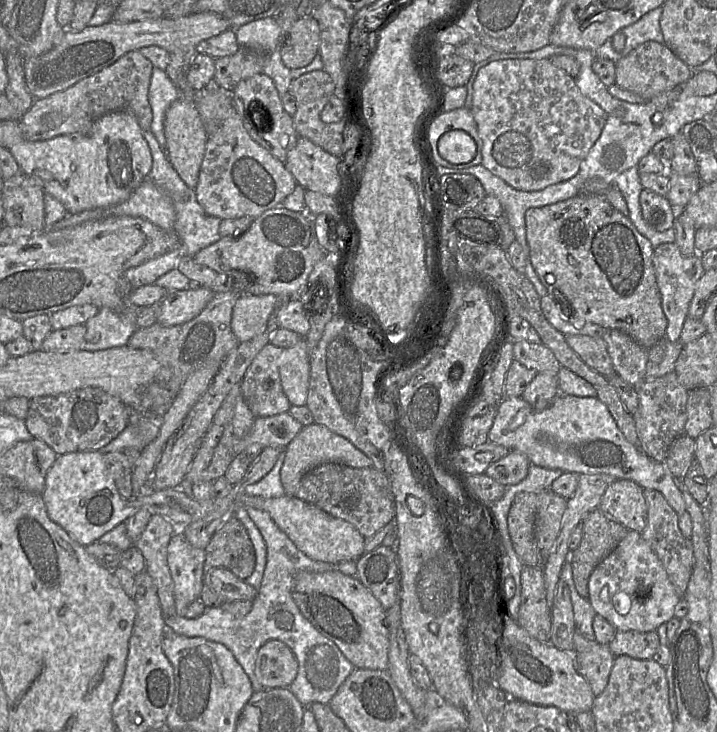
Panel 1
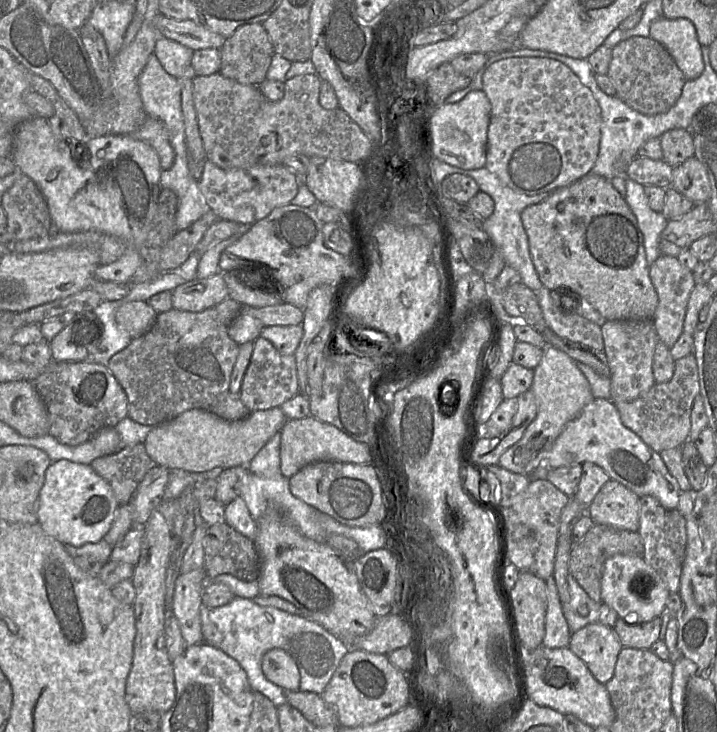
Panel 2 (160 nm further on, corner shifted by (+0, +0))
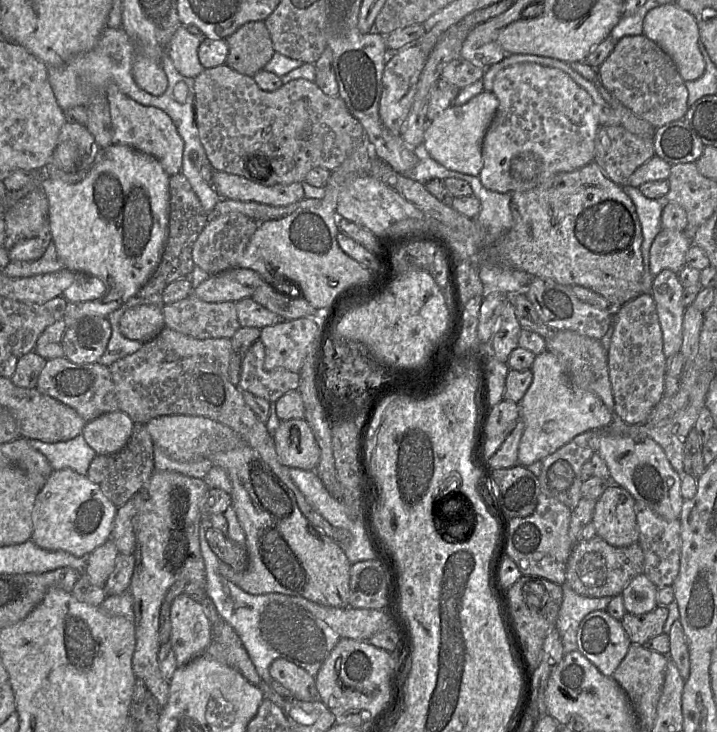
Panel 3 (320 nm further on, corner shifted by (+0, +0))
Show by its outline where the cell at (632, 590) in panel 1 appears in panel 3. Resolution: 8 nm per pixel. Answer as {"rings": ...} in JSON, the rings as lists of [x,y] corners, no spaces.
{"rings":[[[644,573],[635,576],[621,593],[626,612],[642,615],[654,610],[657,590]]]}

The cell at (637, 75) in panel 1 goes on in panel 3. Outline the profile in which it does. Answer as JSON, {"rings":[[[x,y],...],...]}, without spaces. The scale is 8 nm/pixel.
{"rings":[[[646,35],[624,36],[598,68],[602,86],[637,117],[660,128],[683,119],[688,110],[688,90],[672,58]]]}

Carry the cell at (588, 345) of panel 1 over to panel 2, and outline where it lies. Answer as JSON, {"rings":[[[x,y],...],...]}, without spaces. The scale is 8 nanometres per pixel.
{"rings":[[[542,287],[537,295],[546,325],[559,337],[577,342],[595,351],[604,351],[601,327],[577,314],[564,314],[554,303],[550,290]]]}

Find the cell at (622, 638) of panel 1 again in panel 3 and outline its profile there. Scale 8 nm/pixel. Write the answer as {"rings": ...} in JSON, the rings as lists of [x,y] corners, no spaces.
{"rings":[[[658,606],[651,612],[634,615],[626,612],[621,624],[633,644],[642,645],[649,639],[663,633],[668,616],[667,606]]]}

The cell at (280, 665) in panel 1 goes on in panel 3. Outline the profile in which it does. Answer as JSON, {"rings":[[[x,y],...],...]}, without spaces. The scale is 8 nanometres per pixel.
{"rings":[[[276,659],[269,667],[270,676],[287,688],[292,697],[303,702],[320,701],[315,677],[286,659]]]}

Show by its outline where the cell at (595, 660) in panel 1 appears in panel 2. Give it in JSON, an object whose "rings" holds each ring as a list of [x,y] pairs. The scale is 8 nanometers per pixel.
{"rings":[[[600,622],[588,624],[572,633],[568,647],[604,685],[613,677],[618,655],[623,648],[614,628]]]}

